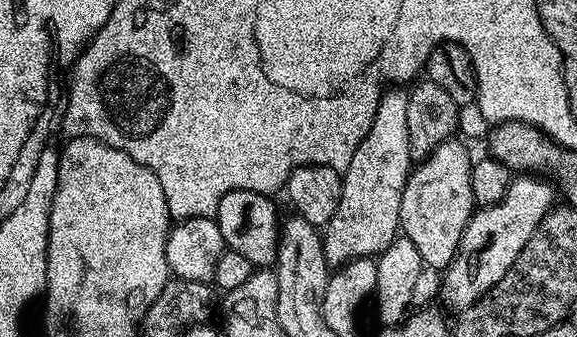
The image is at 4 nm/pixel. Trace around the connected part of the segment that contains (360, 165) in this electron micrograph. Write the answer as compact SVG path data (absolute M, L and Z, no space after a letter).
M388 90L377 105L377 113L365 141L357 145L349 169L342 172L343 188L337 213L327 222L323 248L328 264L342 265L351 259L377 257L400 234L401 197L407 176L413 170L409 153L408 92Z

